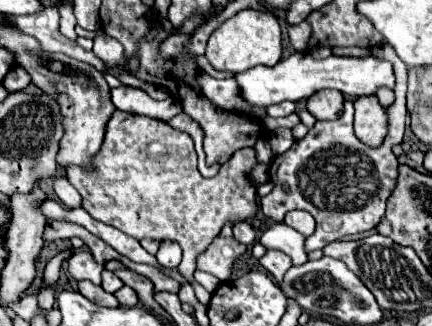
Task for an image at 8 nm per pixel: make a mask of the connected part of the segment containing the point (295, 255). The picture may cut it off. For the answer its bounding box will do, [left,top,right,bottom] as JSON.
[259,224,307,264]

